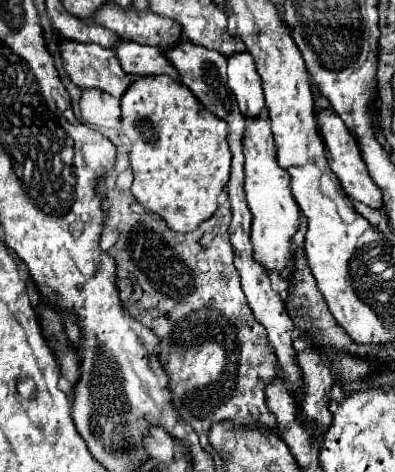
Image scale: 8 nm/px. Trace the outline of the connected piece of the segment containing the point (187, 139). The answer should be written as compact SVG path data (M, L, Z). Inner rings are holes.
M145 75L145 77L133 77L131 85L127 87L127 91L123 93L121 97L121 131L123 135L129 139L131 143L131 151L129 151L129 161L131 161L131 169L133 169L133 187L131 187L131 193L135 195L135 199L149 211L153 213L159 213L167 225L173 229L173 231L179 231L179 233L187 233L187 231L193 231L199 227L201 221L209 219L215 209L217 209L217 197L219 193L225 189L227 181L229 181L229 173L231 173L231 151L229 151L229 125L225 121L221 121L219 117L215 117L213 113L209 113L201 101L197 101L197 97L193 97L193 93L189 93L189 89L185 89L185 85L181 85L179 81L167 77L167 75Z

